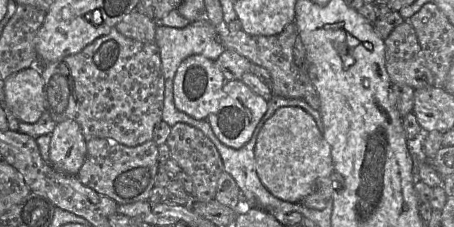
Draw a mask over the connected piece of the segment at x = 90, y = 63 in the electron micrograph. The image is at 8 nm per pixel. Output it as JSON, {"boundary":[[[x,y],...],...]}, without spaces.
{"boundary":[[[116,27],[81,52],[44,64],[41,76],[44,81],[45,109],[51,118],[57,124],[66,120],[76,121],[87,142],[92,138],[106,138],[125,146],[135,147],[152,140],[156,124],[162,121],[164,77],[159,47],[156,42],[127,38]]]}

